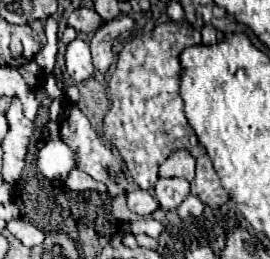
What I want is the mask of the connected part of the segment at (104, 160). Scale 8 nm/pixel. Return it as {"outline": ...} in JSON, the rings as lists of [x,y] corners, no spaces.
{"outline":[[[68,104],[64,108],[64,114],[62,114],[62,124],[60,124],[60,136],[62,140],[72,146],[76,152],[78,152],[78,160],[76,160],[76,166],[80,170],[84,170],[86,174],[90,174],[94,180],[98,182],[104,182],[106,188],[108,188],[108,196],[110,198],[116,198],[118,194],[124,194],[126,192],[126,186],[124,184],[124,172],[122,172],[122,164],[118,158],[114,158],[112,150],[108,146],[102,144],[100,136],[94,132],[94,128],[90,126],[88,118],[78,110],[78,106],[74,104]]]}

